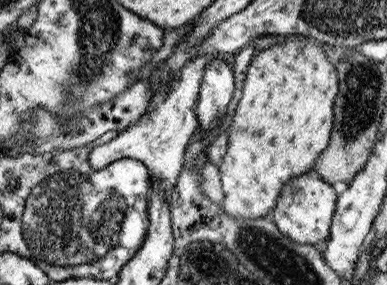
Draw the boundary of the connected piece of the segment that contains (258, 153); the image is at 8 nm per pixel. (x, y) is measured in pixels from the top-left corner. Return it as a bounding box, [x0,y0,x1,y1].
[218,38,338,221]

